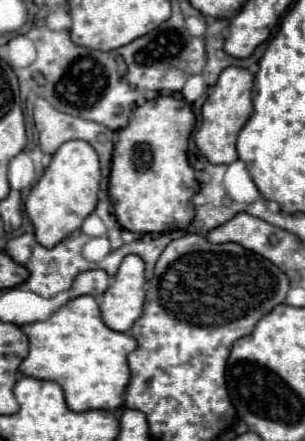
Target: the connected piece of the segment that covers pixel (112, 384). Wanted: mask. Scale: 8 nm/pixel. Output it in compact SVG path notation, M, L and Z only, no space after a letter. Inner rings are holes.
M90 296L72 298L48 320L24 324L20 328L30 340L30 352L20 364L24 376L58 382L70 410L116 410L122 404L130 368L126 356L136 348L130 334L110 330L102 318L98 302Z

